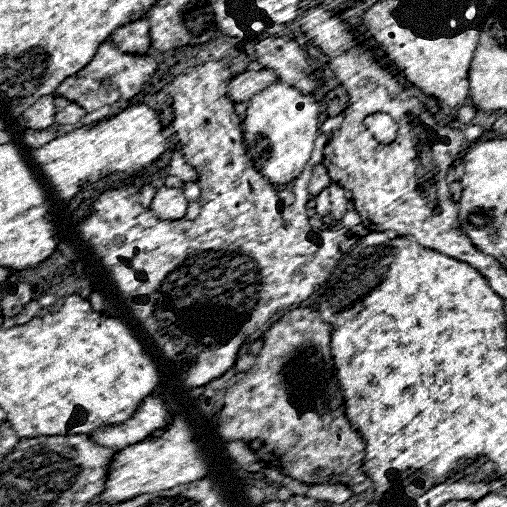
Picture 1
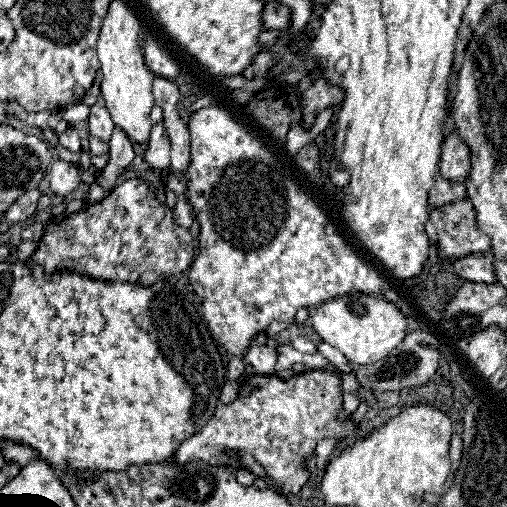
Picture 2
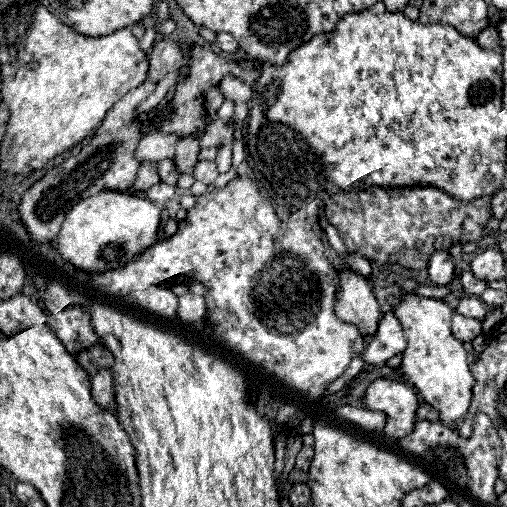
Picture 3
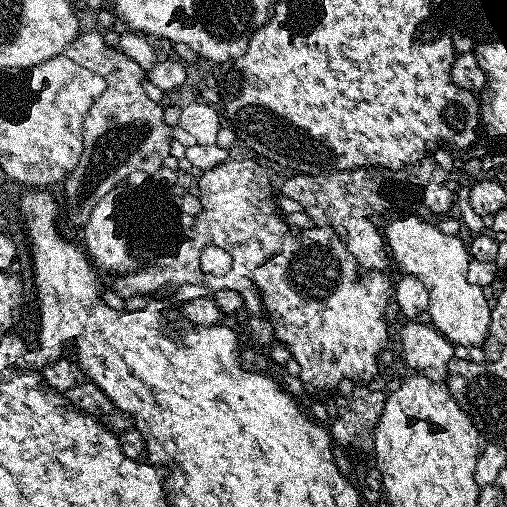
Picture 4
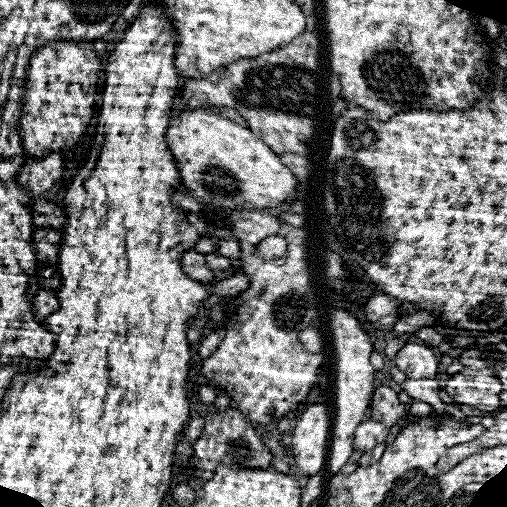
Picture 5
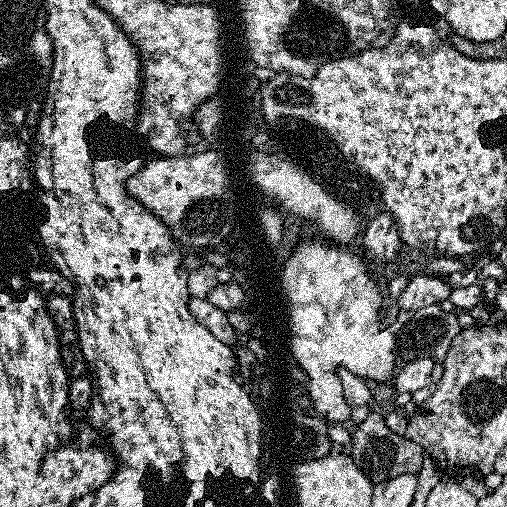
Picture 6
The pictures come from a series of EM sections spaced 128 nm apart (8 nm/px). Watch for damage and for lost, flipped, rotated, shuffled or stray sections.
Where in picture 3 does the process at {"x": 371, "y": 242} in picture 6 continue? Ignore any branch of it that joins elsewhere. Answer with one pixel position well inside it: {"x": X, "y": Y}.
{"x": 441, "y": 268}

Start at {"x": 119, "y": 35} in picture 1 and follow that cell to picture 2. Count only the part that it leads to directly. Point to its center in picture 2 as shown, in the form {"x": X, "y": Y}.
{"x": 477, "y": 267}

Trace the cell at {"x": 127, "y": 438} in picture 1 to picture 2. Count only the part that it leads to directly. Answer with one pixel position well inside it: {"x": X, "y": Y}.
{"x": 160, "y": 60}

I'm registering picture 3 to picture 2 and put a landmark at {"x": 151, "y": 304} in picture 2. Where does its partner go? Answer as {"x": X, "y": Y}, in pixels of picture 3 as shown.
{"x": 315, "y": 183}

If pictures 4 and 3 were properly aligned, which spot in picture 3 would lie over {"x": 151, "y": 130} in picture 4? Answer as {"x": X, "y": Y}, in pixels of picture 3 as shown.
{"x": 171, "y": 137}

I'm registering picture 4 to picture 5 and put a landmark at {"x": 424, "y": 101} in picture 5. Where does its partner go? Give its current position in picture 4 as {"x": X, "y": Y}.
{"x": 264, "y": 16}

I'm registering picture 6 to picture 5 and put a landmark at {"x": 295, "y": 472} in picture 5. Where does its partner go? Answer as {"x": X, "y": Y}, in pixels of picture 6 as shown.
{"x": 336, "y": 438}

